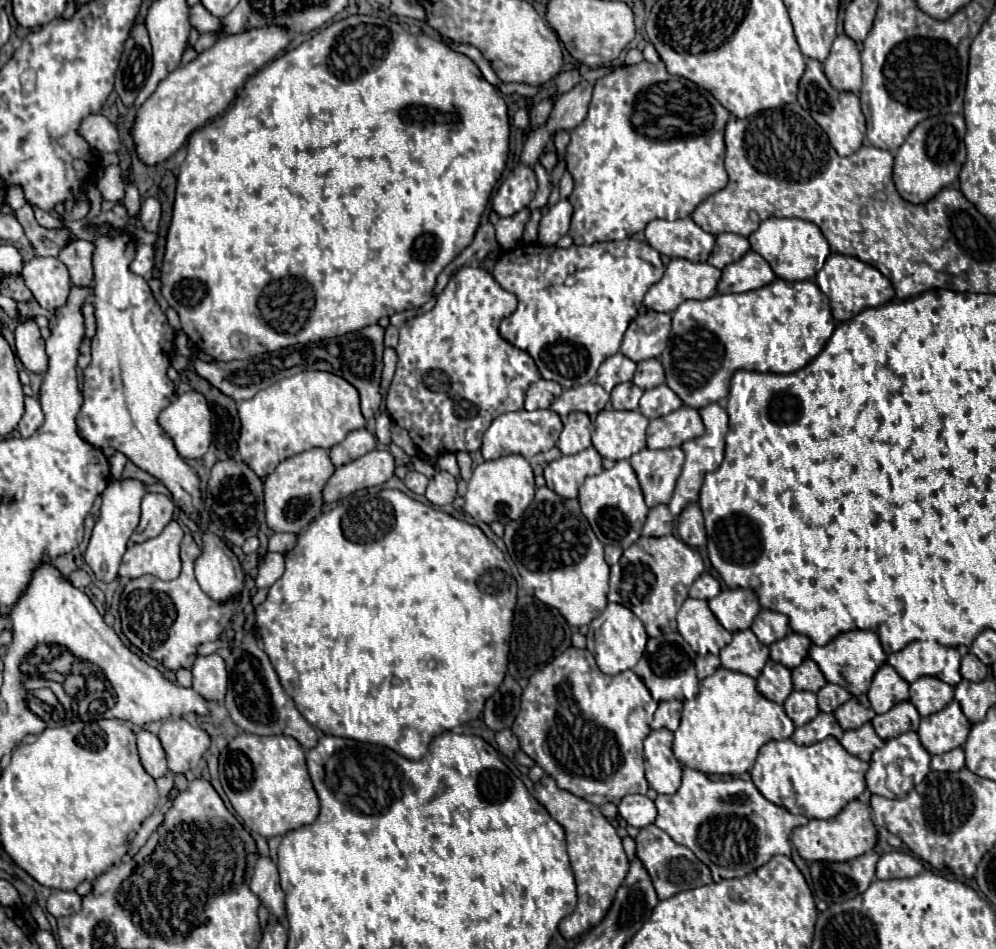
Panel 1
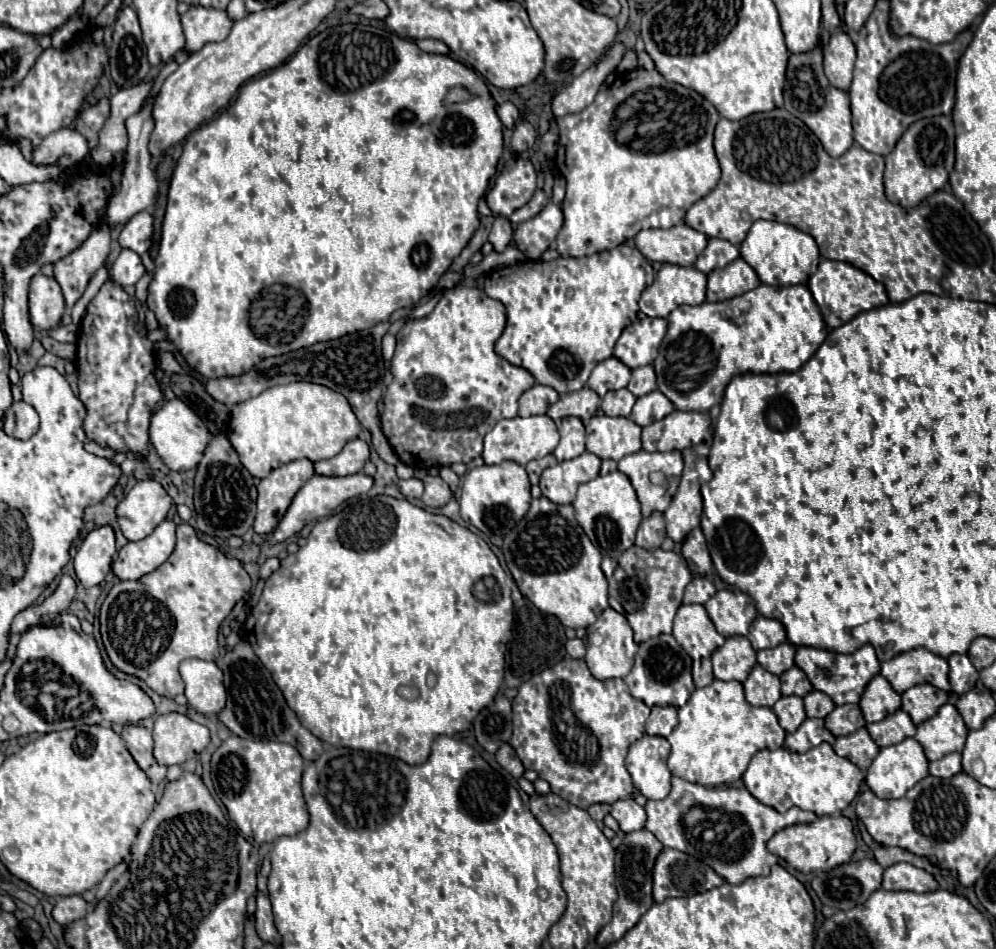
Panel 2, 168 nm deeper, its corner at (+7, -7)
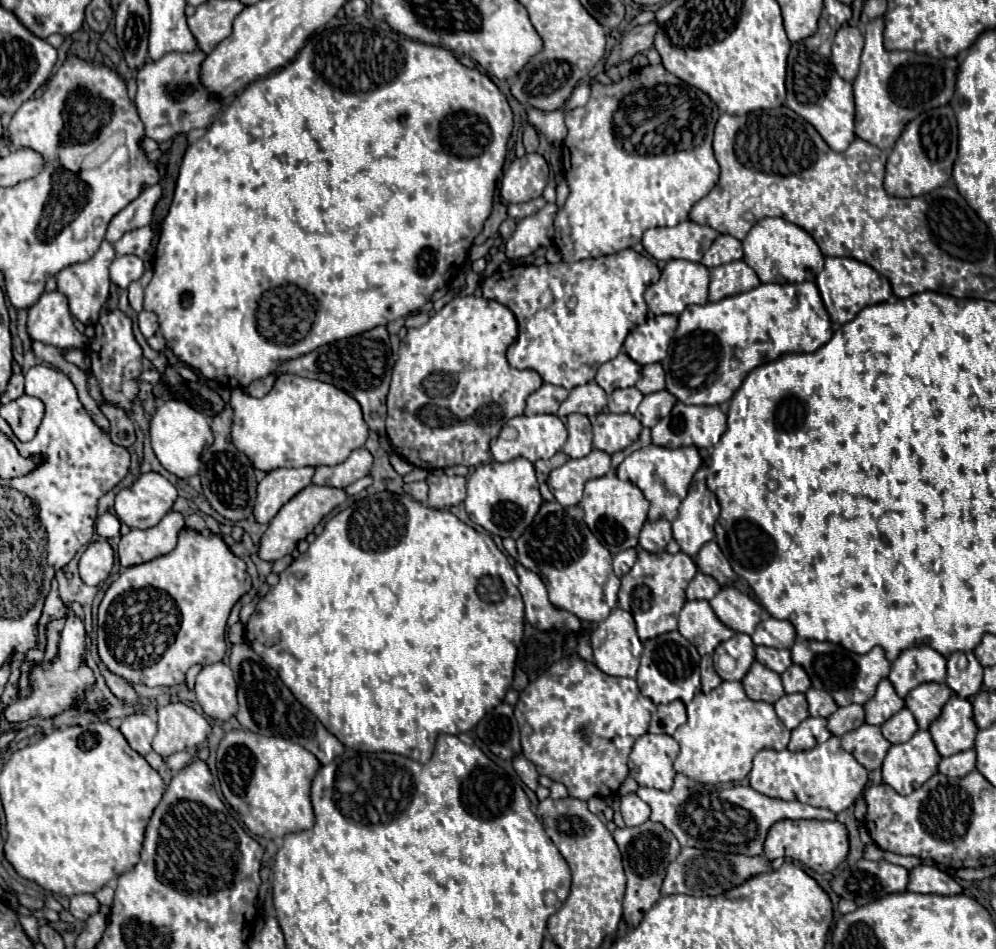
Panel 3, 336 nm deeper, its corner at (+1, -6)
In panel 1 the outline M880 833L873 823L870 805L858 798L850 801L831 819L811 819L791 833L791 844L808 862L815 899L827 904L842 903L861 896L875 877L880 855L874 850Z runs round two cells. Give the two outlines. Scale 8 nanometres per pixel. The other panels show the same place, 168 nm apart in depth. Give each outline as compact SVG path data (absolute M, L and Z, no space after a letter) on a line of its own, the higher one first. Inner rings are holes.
M858 798L850 801L839 815L831 819L811 819L806 825L800 825L791 833L791 844L807 862L826 861L845 862L867 852L874 851L880 833L873 823L870 805Z
M874 850L845 862L808 862L815 899L835 904L861 896L876 879L879 857Z

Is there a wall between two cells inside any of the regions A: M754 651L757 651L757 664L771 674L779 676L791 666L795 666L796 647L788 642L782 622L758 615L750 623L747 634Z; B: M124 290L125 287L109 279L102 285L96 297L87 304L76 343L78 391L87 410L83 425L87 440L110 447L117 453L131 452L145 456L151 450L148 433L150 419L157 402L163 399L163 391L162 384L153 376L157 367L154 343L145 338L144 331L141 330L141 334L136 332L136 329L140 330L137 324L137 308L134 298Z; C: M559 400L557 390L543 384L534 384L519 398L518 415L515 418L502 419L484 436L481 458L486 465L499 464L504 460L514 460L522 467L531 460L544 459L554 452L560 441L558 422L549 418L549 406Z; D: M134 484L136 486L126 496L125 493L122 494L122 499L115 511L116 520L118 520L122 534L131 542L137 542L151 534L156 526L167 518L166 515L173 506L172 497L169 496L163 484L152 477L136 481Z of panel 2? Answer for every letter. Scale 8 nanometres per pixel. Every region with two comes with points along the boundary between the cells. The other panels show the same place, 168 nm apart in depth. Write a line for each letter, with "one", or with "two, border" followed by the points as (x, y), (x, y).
A: two, border (787, 642), (772, 647), (757, 651)
B: one
C: two, border (547, 414), (532, 415), (517, 415)
D: one

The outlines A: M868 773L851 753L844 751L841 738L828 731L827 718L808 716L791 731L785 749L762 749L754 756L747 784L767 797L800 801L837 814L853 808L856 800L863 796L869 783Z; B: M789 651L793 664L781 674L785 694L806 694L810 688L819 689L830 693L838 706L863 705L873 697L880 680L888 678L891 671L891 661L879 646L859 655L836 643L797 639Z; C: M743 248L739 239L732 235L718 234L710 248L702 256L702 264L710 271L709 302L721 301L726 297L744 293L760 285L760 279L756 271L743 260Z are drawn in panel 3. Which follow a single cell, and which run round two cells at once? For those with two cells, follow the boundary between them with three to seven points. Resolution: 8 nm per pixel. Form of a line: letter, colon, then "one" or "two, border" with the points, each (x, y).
A: two, border (832, 736), (809, 749), (790, 750), (786, 748)
B: two, border (793, 664), (798, 664), (803, 669), (811, 687)
C: two, border (742, 260), (732, 260), (718, 266), (713, 266), (709, 270)

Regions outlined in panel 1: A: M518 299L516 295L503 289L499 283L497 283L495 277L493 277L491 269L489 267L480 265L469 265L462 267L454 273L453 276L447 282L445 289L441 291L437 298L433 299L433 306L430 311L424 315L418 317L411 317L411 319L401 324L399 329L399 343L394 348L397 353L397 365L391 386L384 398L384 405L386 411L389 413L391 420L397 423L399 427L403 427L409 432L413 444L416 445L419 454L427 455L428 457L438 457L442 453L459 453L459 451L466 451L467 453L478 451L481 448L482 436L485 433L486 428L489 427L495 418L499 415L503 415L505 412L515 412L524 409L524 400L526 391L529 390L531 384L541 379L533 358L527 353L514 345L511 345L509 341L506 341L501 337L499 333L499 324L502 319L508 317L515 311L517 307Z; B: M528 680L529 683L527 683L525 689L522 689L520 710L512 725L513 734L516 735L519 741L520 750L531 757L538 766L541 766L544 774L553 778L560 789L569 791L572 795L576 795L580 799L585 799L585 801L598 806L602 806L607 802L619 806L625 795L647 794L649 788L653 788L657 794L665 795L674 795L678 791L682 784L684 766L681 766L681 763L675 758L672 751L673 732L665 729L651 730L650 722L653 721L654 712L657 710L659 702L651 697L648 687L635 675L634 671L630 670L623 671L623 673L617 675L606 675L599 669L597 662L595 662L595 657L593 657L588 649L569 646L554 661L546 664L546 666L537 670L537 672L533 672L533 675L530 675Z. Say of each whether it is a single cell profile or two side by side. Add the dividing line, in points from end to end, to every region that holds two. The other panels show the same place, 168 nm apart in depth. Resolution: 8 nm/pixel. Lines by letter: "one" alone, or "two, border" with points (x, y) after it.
A: one
B: two, border (651, 730), (643, 742), (643, 772), (650, 787)

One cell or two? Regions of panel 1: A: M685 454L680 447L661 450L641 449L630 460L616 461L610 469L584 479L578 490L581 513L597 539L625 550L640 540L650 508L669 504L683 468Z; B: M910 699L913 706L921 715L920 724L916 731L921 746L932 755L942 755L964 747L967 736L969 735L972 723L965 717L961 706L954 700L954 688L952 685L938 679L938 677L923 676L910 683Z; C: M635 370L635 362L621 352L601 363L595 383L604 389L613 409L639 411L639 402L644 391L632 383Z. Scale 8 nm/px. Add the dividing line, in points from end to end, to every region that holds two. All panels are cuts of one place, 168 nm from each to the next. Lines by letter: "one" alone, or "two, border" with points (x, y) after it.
A: two, border (630, 460), (643, 500), (649, 508)
B: two, border (953, 700), (941, 710), (927, 714), (922, 718)
C: two, border (631, 382), (619, 382), (607, 395)

